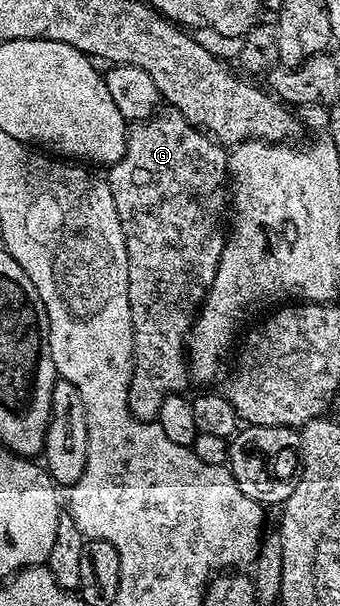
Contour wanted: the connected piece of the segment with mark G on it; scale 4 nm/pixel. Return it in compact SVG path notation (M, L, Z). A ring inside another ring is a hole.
M160 107L145 121L136 121L127 130L127 146L125 155L116 165L110 166L109 184L113 203L117 207L117 215L121 223L121 231L125 235L127 248L127 270L129 271L129 307L131 308L131 326L133 327L133 347L135 348L135 362L133 375L127 392L127 405L133 416L140 419L155 419L159 416L159 408L163 400L171 393L182 394L183 388L189 382L189 362L185 356L185 346L191 331L191 326L197 316L197 310L203 304L205 291L210 289L213 279L217 275L219 256L223 250L225 240L225 225L223 229L223 196L228 196L229 189L229 153L214 137L198 129L193 123L181 115L181 111L170 107Z

